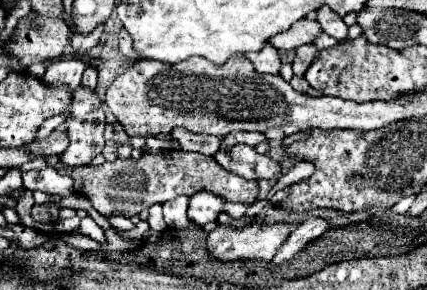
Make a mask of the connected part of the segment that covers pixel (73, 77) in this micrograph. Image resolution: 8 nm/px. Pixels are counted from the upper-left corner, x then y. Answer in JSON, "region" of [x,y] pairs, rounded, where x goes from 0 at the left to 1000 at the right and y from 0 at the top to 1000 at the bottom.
{"region":[[[122,214],[98,276],[117,297],[159,297],[171,338],[178,303],[187,297],[197,234],[201,234],[197,214]]]}

